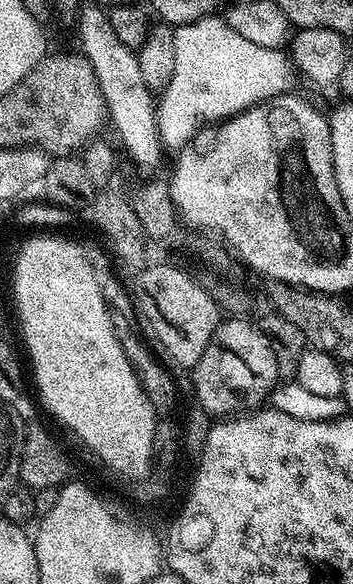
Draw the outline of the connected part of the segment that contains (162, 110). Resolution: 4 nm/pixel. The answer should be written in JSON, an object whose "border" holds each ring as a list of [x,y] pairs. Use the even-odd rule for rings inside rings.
{"border":[[[222,17],[197,19],[195,23],[184,23],[174,27],[176,37],[176,69],[172,72],[172,81],[157,100],[157,118],[159,137],[167,152],[177,153],[191,144],[199,130],[209,124],[227,120],[239,111],[246,111],[266,99],[274,99],[283,94],[290,83],[291,66],[281,50],[264,49],[252,45],[252,41],[240,37]]]}

